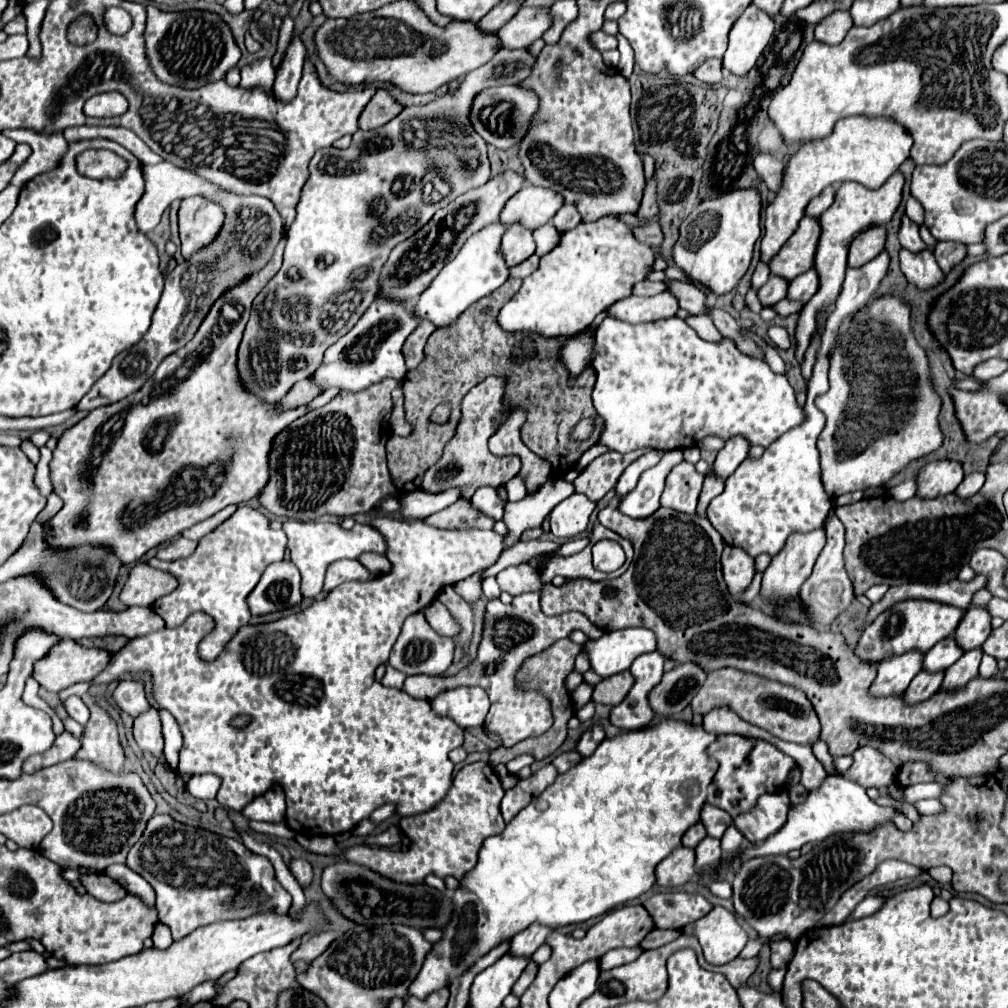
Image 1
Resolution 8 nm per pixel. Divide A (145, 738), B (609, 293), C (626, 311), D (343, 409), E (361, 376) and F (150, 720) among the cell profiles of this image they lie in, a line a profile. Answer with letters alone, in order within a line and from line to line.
A F
B
C
D
E

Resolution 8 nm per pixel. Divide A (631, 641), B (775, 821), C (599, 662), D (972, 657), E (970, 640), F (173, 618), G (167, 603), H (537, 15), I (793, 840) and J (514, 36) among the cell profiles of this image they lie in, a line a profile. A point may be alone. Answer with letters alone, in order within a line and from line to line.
A C
B
D
E
F G
H J
I

